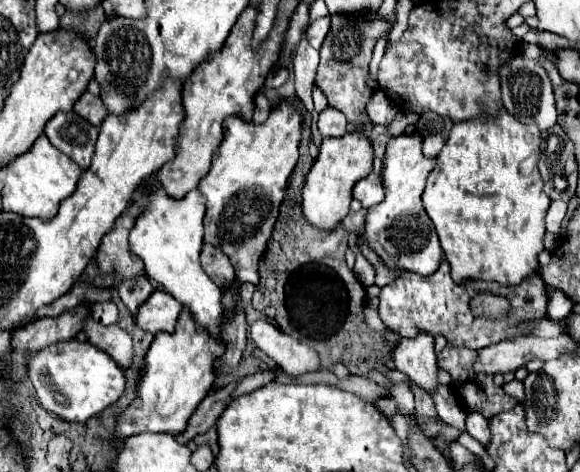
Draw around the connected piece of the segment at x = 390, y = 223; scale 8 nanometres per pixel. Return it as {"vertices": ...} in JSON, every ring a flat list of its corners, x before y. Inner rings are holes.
{"vertices":[[398,135,388,141,382,169,382,185,386,191,386,199,368,211,364,231,364,237,386,263,386,267,406,269,420,275,432,275,442,261,438,235,420,199,426,179,430,171,436,167,434,161,436,159,424,157,420,135]]}

